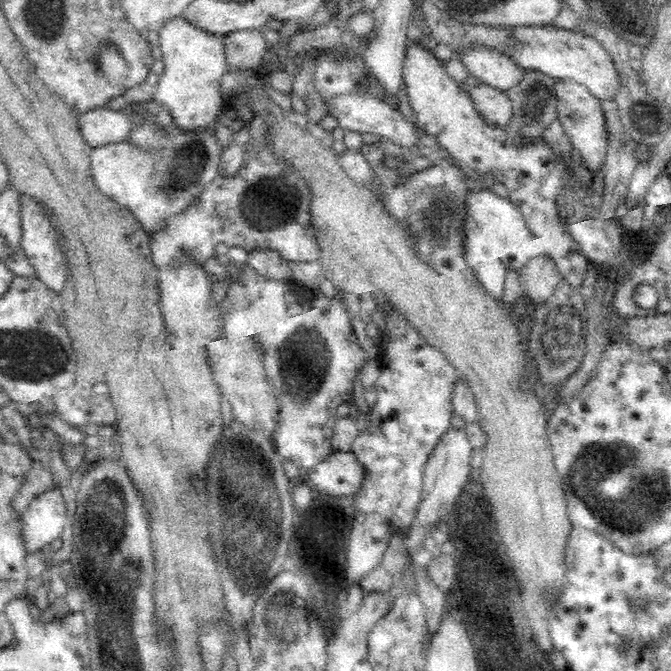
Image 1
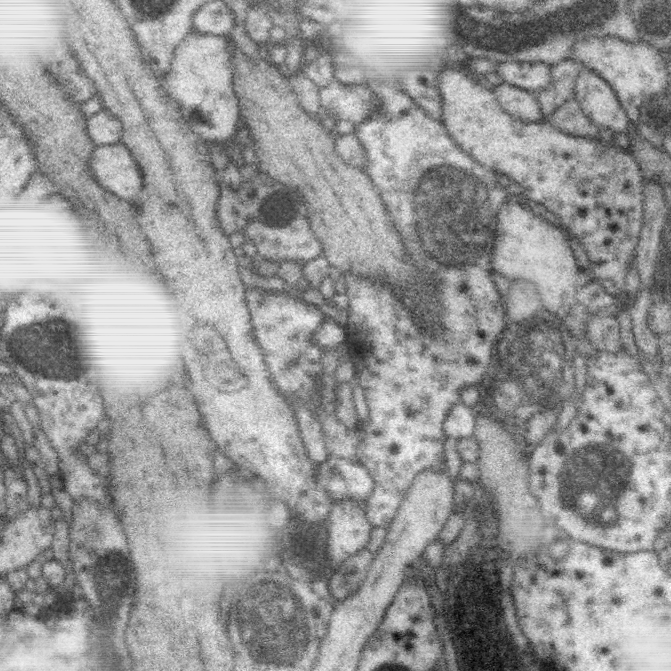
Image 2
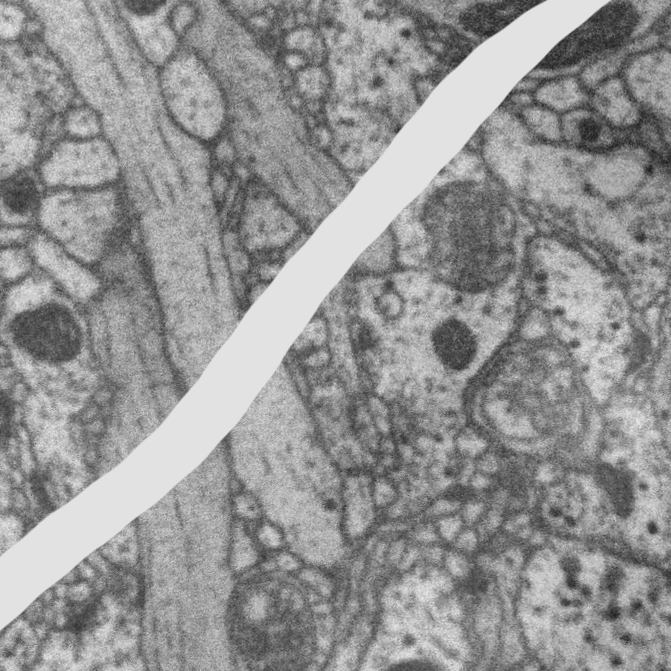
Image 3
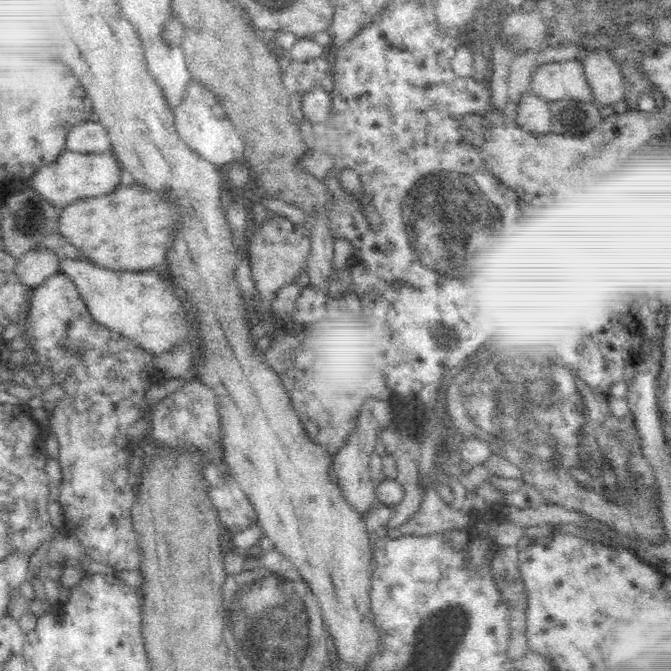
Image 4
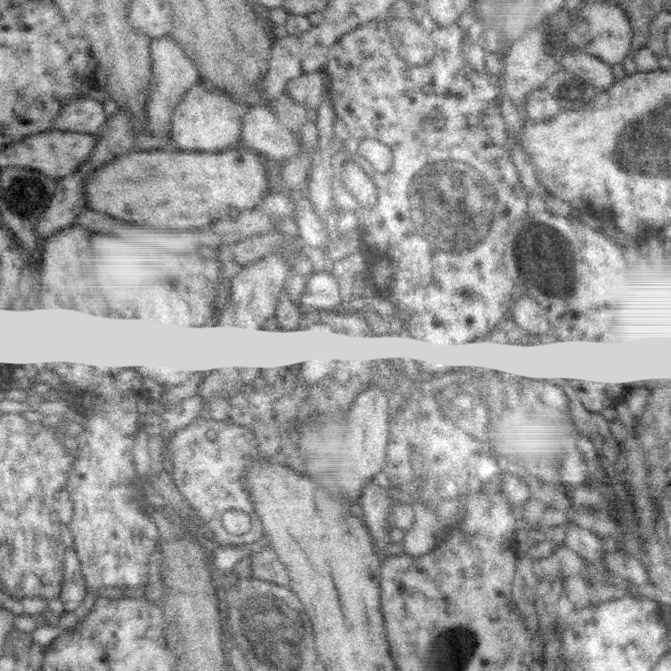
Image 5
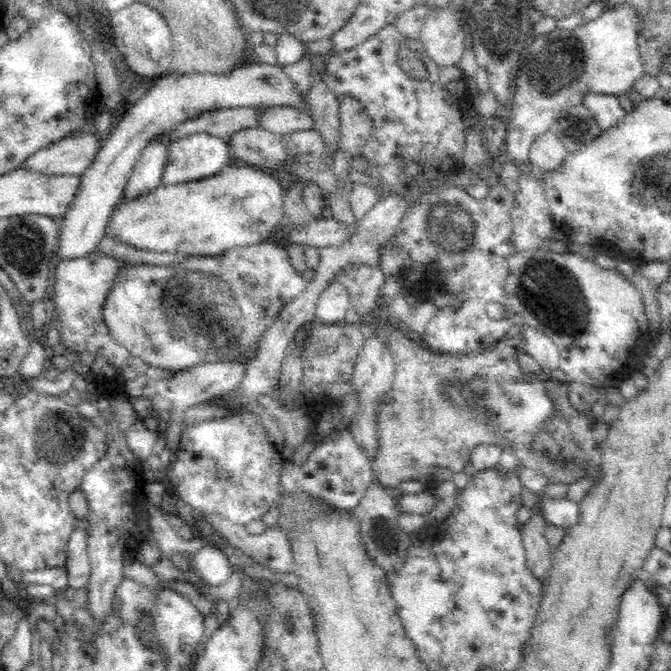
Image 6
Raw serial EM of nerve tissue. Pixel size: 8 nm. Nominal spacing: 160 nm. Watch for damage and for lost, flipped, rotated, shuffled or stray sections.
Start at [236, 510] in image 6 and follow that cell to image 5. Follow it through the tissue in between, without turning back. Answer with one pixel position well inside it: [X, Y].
[206, 456]

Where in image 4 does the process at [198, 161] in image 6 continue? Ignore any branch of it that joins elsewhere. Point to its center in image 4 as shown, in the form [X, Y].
[200, 118]

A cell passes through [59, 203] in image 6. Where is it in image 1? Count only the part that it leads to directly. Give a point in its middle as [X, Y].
[154, 183]

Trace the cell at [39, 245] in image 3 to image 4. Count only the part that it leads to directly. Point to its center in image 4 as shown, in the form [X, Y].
[141, 306]

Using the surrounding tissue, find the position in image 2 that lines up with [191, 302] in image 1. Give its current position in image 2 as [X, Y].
[206, 297]

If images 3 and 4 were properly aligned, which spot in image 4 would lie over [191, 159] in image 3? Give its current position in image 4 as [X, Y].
[204, 171]

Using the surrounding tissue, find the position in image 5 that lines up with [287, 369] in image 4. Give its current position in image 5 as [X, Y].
[287, 386]

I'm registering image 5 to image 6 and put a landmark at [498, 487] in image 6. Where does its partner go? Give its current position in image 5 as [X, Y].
[498, 503]

